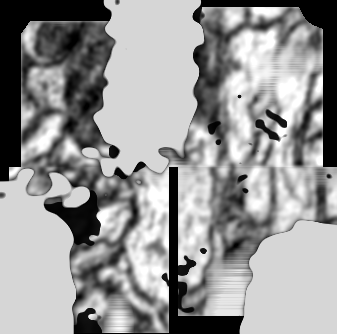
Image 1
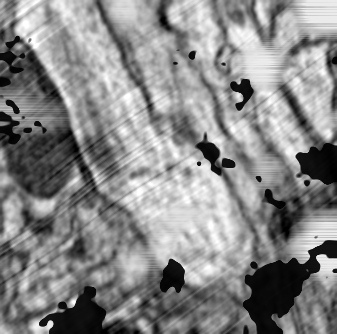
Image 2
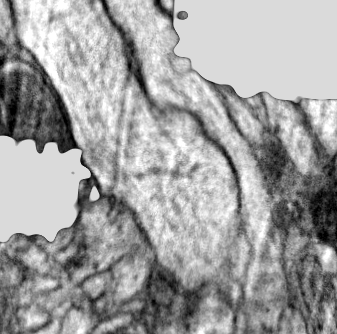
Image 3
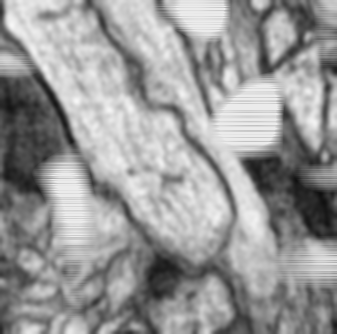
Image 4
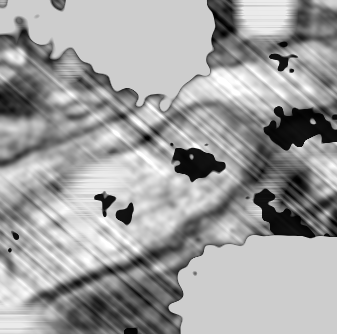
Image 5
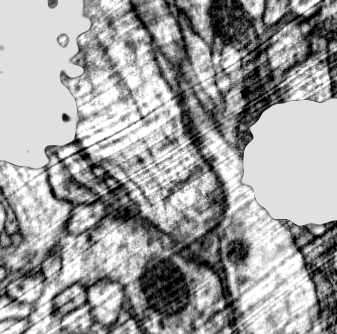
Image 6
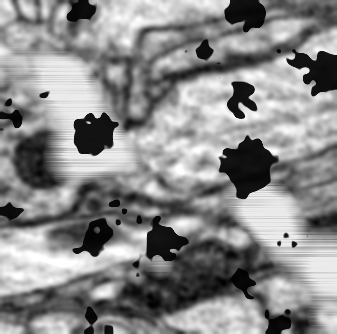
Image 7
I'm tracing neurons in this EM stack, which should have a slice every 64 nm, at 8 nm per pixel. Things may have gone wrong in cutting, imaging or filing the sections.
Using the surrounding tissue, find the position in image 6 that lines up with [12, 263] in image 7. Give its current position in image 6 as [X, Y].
[280, 308]

